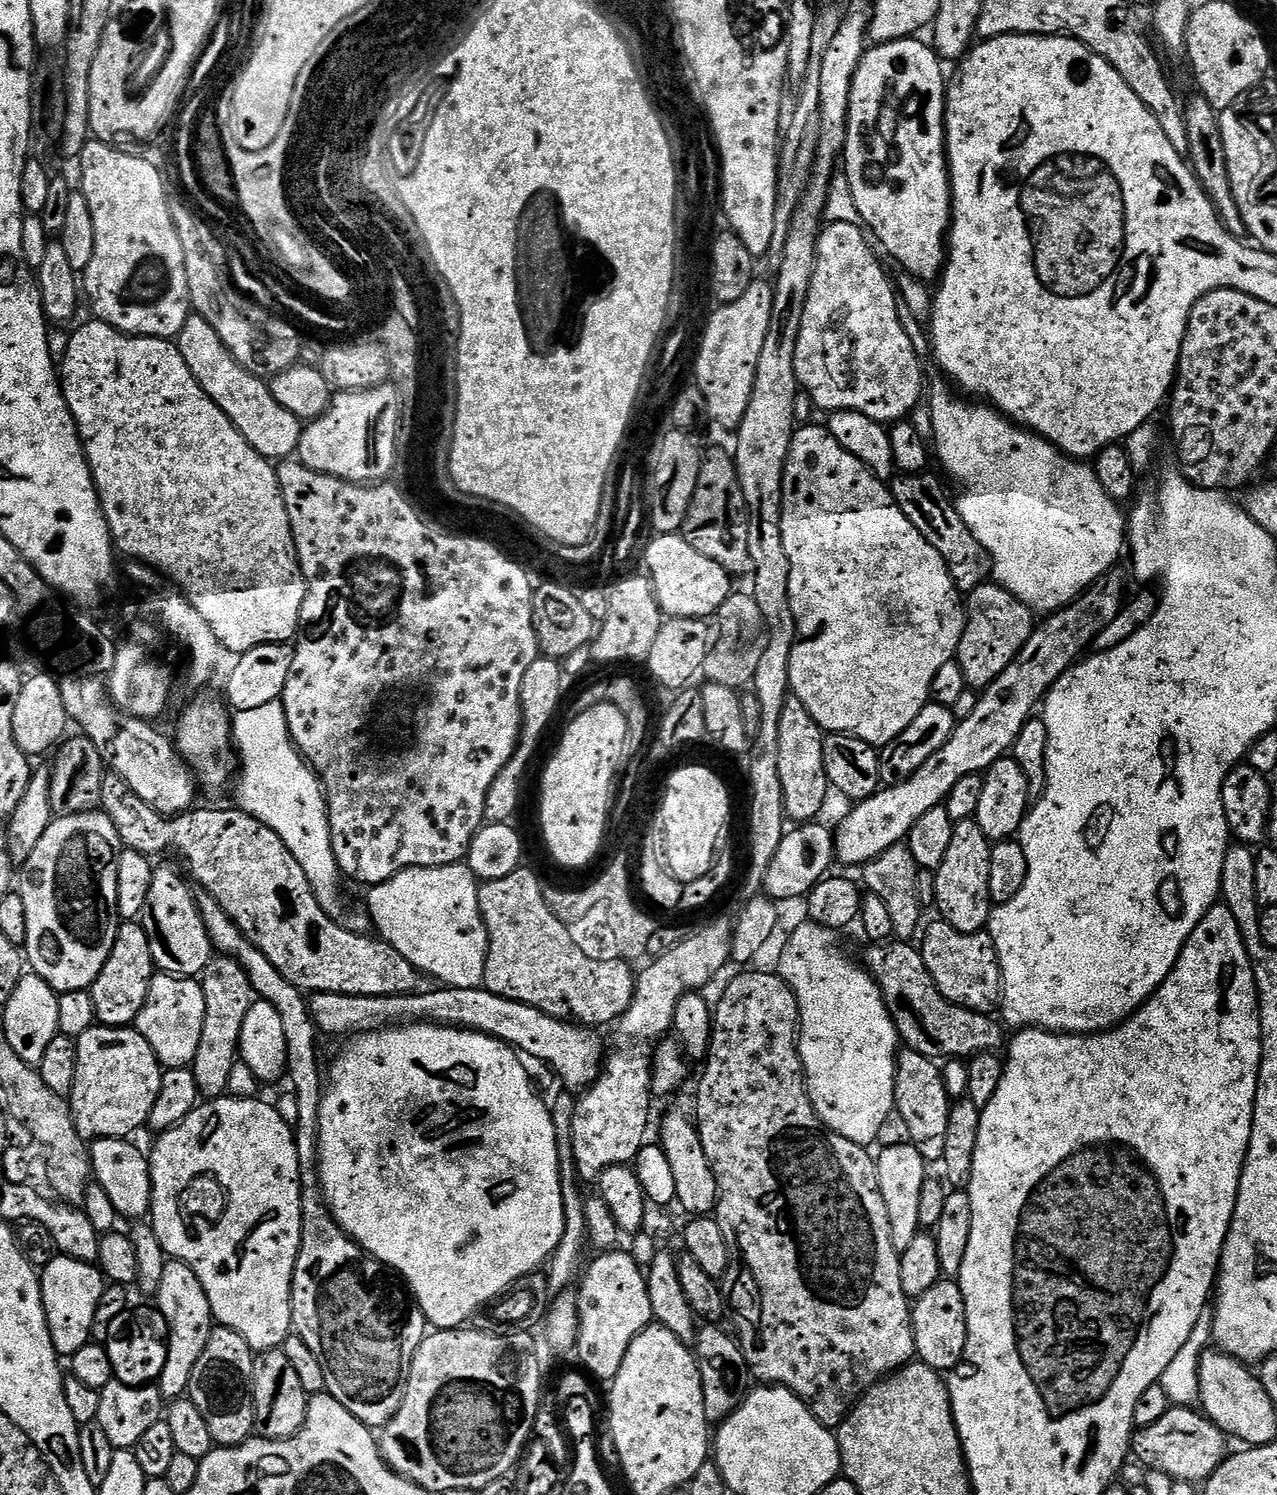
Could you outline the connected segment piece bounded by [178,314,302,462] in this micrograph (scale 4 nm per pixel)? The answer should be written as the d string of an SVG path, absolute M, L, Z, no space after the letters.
M189 316L178 337L178 347L186 366L202 386L202 390L234 422L234 426L269 462L280 462L291 457L300 447L302 422L286 406L278 406L271 387L259 375L250 374L226 350L222 338L214 334L214 326L206 318Z

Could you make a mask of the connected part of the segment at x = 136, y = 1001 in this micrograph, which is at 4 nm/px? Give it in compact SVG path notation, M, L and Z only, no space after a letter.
M124 922L116 929L110 958L102 966L90 989L96 1024L106 1028L127 1028L135 1025L138 1014L148 997L154 965L150 954L150 940L146 938L143 923Z

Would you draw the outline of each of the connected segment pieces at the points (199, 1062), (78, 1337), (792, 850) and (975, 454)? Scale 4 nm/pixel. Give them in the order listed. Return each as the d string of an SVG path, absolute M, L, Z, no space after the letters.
M223 954L208 961L208 965L199 977L199 982L202 986L202 994L206 998L206 1022L202 1022L202 1042L198 1042L198 1054L194 1054L194 1062L190 1066L192 1082L201 1097L215 1098L227 1093L230 1070L234 1070L234 1066L238 1062L242 1022L246 1022L246 1014L250 1014L250 1006L254 1002L254 993L244 967L231 956Z
M57 1254L39 1273L39 1278L42 1306L52 1345L57 1357L70 1358L92 1340L94 1313L106 1287L104 1273L96 1264L78 1262L69 1256Z
M804 822L787 829L778 842L778 851L770 858L770 866L764 875L763 895L777 902L783 900L803 901L819 880L829 875L831 864L836 860L834 832L819 822Z
M947 383L944 384L936 384L933 388L931 385L930 388L933 436L931 439L934 441L935 459L937 456L941 466L948 471L947 479L949 481L951 481L950 479L957 480L964 487L964 493L961 494L960 500L955 501L956 509L962 514L962 522L966 522L970 534L974 534L974 538L978 538L982 550L987 554L990 572L995 583L1001 584L1010 594L1014 594L1014 598L1018 598L1026 607L1031 608L1033 613L1059 612L1061 608L1073 604L1090 585L1098 582L1107 572L1113 571L1117 567L1116 559L1122 556L1126 548L1126 516L1123 511L1120 513L1121 505L1109 498L1106 490L1102 490L1102 482L1096 480L1095 467L1065 456L1050 441L1043 440L1035 432L1030 432L1028 429L1020 427L1019 424L1012 423L1008 417L1000 415L995 408L987 403L969 402L967 399L964 399L965 401L952 400L953 389Z

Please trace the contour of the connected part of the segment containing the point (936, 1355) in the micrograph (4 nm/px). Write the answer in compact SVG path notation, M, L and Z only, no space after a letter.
M939 1279L934 1286L930 1287L930 1290L926 1290L914 1300L912 1329L919 1363L930 1366L935 1372L941 1374L951 1373L961 1367L968 1341L968 1323L966 1322L966 1302L962 1298L960 1285L955 1279Z

